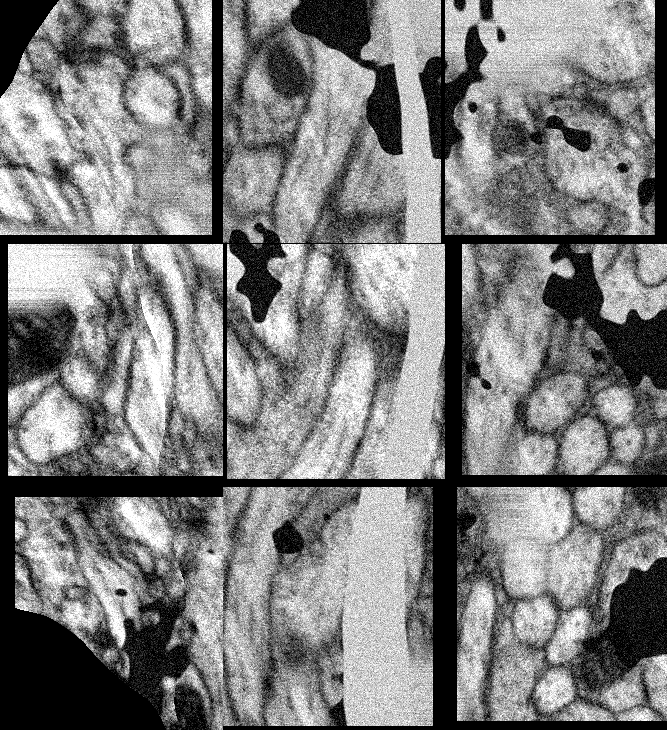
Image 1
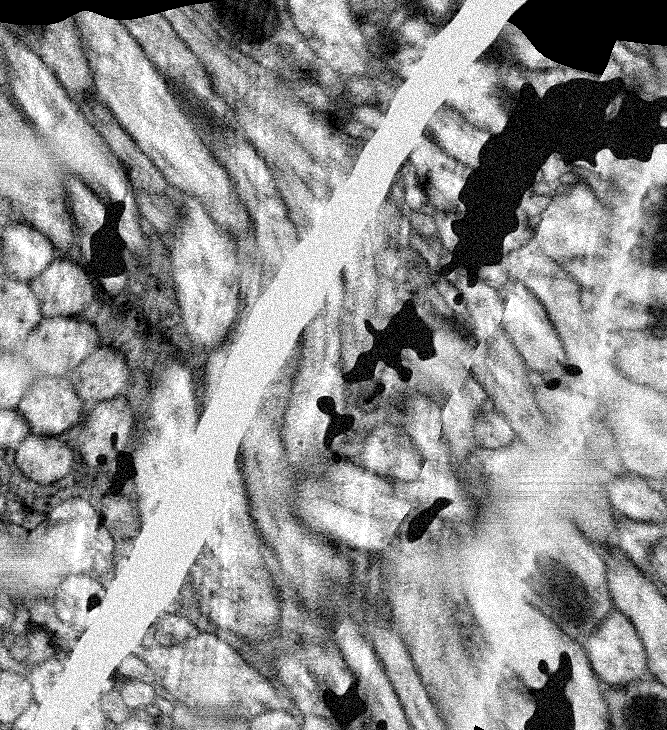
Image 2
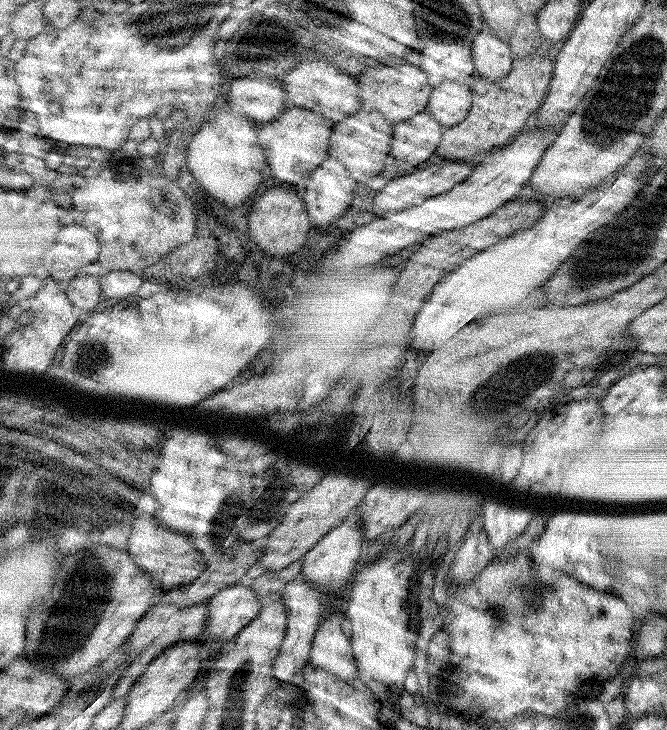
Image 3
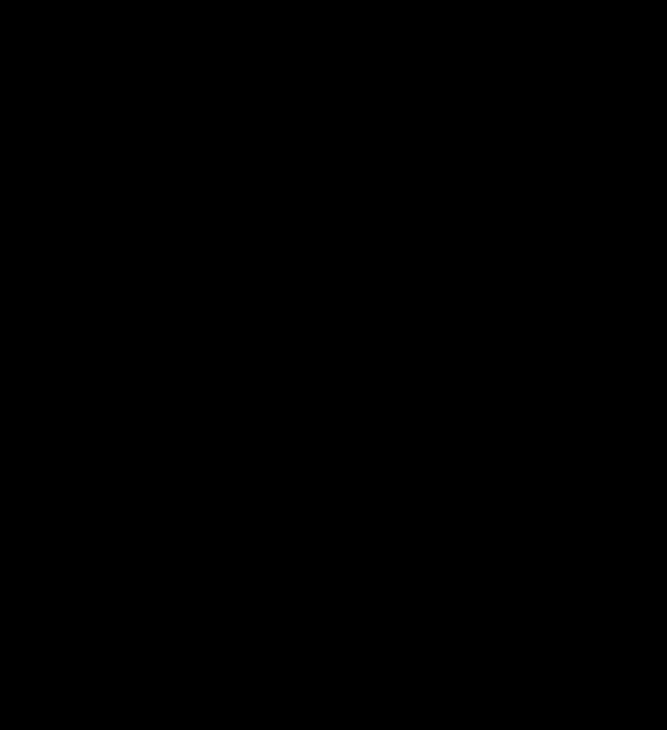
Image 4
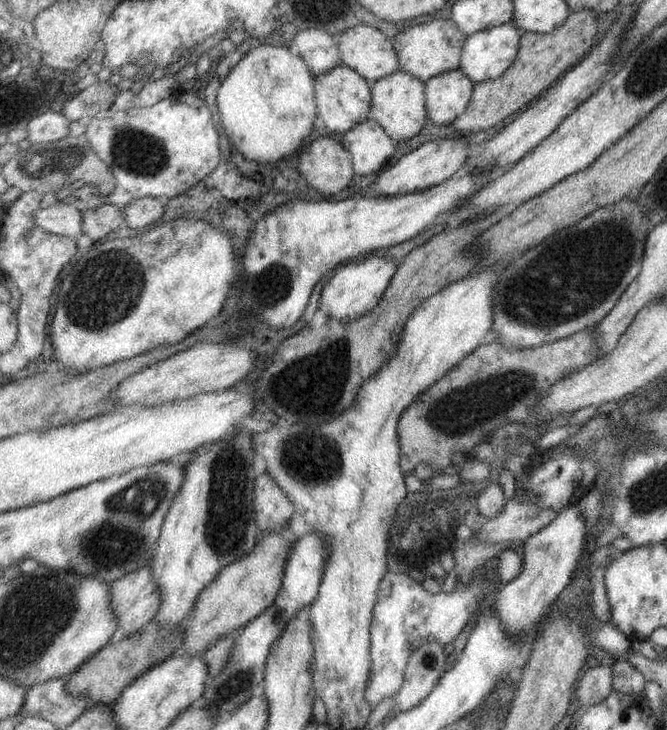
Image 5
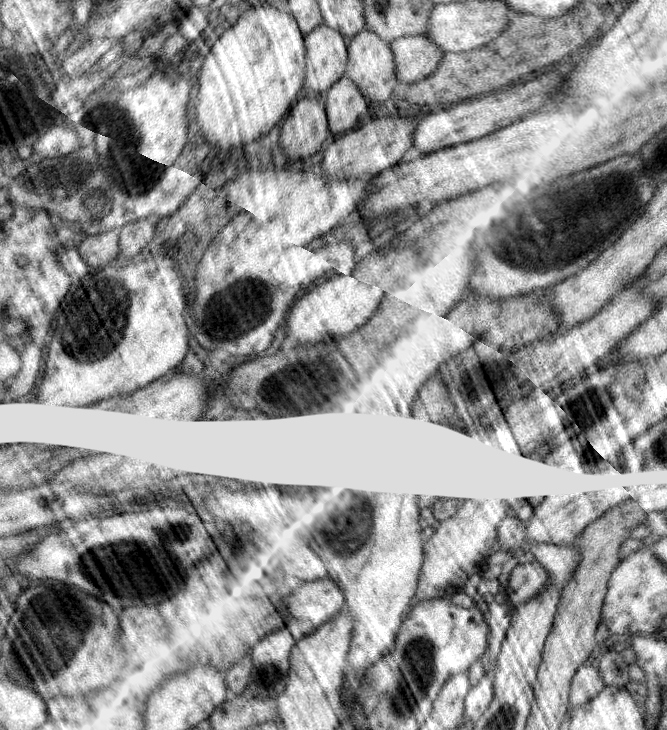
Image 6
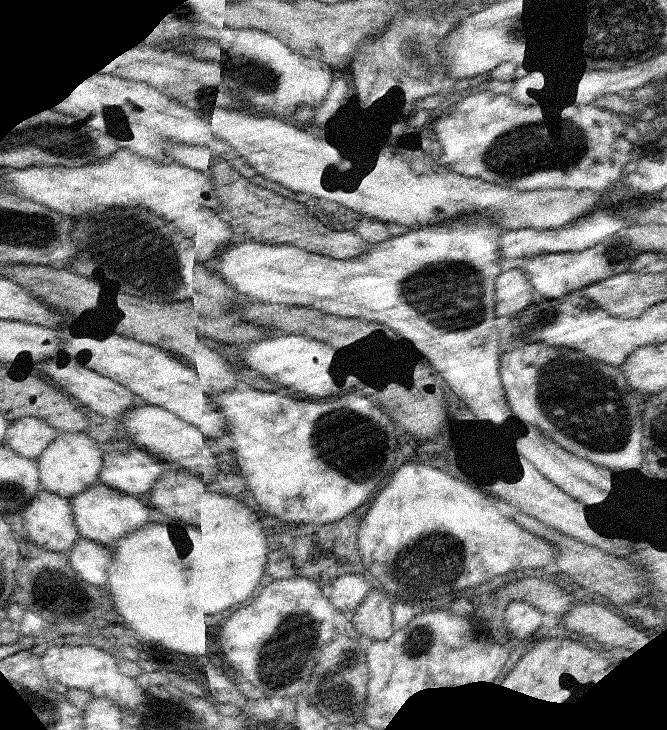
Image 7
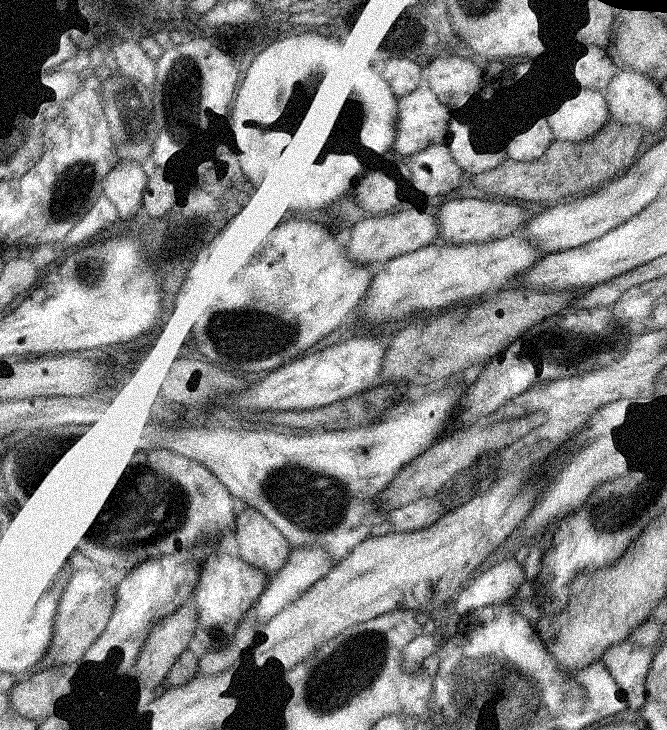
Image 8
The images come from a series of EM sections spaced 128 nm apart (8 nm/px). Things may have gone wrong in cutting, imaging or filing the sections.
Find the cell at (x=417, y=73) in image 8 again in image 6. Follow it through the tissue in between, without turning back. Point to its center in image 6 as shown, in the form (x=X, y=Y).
(x=307, y=11)

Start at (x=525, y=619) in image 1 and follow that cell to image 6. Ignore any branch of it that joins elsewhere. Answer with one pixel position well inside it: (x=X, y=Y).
(x=464, y=25)

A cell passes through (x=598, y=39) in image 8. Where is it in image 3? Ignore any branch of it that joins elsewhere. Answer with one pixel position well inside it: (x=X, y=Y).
(x=449, y=8)

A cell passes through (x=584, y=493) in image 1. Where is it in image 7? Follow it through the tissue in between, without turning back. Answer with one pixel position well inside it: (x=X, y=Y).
(x=47, y=520)

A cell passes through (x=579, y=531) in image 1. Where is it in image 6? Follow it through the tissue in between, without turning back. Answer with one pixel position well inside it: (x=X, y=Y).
(x=397, y=9)

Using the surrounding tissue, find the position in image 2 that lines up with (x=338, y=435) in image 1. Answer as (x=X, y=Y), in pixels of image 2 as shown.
(x=316, y=349)

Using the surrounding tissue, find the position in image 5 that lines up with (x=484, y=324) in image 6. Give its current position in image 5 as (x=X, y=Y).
(x=492, y=383)

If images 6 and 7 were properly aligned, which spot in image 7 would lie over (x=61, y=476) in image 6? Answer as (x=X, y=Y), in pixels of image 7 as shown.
(x=547, y=517)

